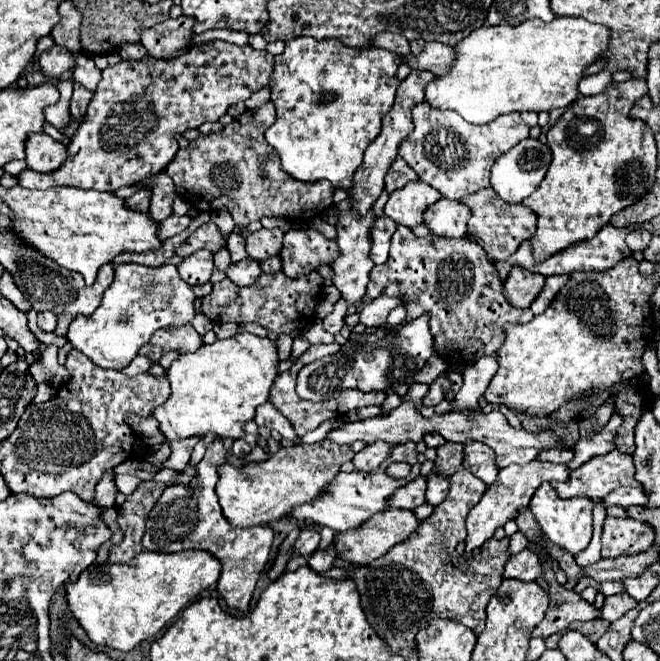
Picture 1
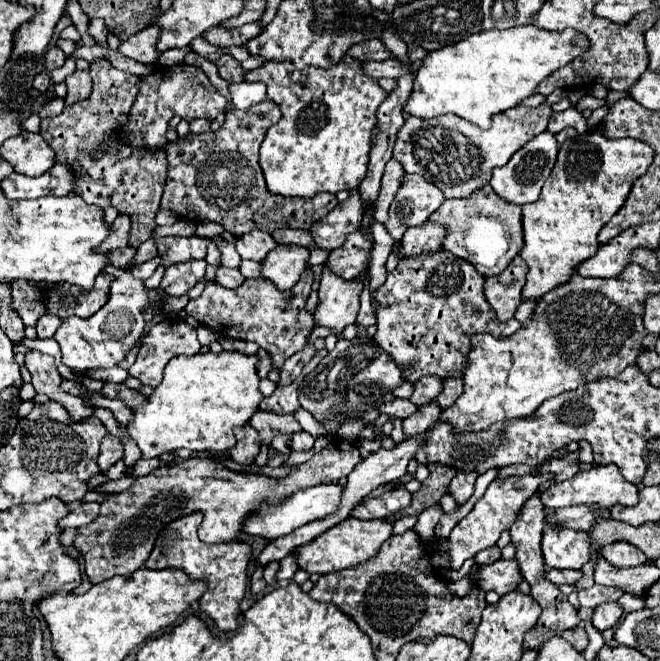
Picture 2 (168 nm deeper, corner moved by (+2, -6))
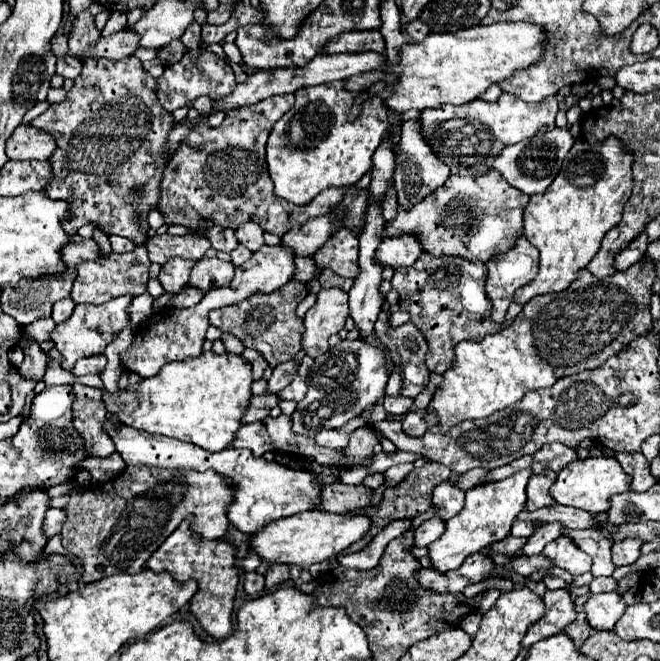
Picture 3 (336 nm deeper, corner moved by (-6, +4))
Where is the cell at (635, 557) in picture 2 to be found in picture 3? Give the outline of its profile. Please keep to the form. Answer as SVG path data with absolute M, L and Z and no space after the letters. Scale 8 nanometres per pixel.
M627 539L627 541L621 541L617 545L611 547L613 551L613 563L617 567L621 565L633 565L637 559L639 559L639 549L641 549L641 541L637 539Z

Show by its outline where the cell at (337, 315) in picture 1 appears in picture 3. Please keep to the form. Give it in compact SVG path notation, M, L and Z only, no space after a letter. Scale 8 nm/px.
M287 361L285 365L279 365L273 369L273 375L267 381L267 393L279 393L283 387L287 387L297 373L297 365L293 361Z

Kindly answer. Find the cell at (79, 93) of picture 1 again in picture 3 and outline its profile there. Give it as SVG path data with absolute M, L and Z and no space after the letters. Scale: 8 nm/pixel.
M89 9L81 11L73 19L73 29L69 33L69 53L73 57L83 59L85 49L89 49L89 45L97 41L97 37L101 37L101 33L95 27L95 17L91 15Z

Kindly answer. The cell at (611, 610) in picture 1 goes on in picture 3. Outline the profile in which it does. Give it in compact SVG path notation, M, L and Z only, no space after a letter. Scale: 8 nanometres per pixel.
M615 591L591 595L587 599L587 603L583 605L583 609L587 613L587 623L595 631L613 631L615 623L621 619L625 607L627 605L625 605L623 597L617 595Z

